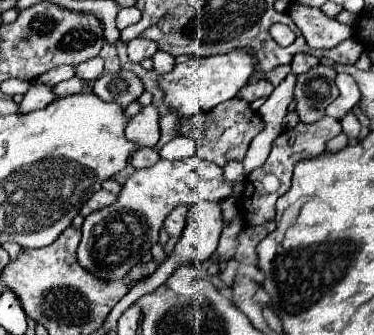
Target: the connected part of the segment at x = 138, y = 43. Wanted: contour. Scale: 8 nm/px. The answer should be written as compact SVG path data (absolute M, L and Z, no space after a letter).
M136 37L132 41L126 43L128 47L128 57L132 63L140 63L144 57L152 57L158 49L158 45L150 39L144 39L144 37Z

